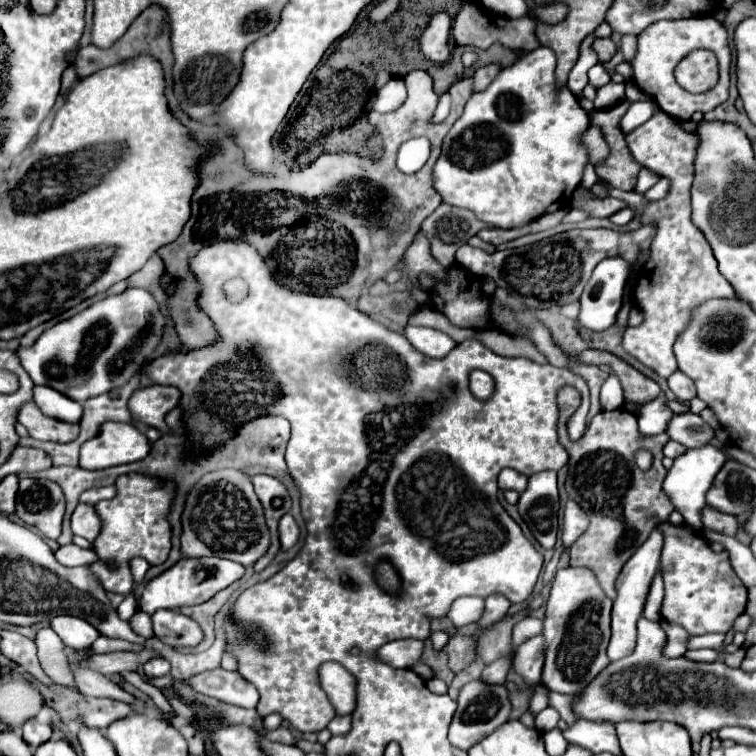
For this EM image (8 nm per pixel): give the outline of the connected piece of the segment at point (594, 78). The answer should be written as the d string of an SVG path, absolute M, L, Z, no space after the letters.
M595 64L595 66L589 70L589 84L593 84L595 88L605 86L609 80L611 80L611 74L607 72L607 68L605 68L603 64Z

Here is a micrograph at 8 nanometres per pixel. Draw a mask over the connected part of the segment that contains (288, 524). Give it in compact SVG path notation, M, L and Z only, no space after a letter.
M285 514L279 522L279 540L281 540L281 550L293 548L299 540L299 526L291 514Z

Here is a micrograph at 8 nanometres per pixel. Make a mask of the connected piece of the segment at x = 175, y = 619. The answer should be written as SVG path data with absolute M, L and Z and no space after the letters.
M157 610L153 616L153 632L169 646L197 646L203 640L199 624L177 610Z

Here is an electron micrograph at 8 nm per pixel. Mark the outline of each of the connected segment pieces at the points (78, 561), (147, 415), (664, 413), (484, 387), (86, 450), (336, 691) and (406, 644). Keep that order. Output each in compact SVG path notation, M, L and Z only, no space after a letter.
M67 544L61 546L55 552L55 558L63 564L63 566L85 566L85 564L93 564L99 560L99 556L93 550L83 550L75 544Z
M151 386L151 388L139 388L131 398L131 412L137 422L143 422L147 426L153 426L161 430L163 434L169 434L165 420L165 414L173 410L181 400L181 390L175 386Z
M661 394L657 400L651 400L649 404L643 404L639 412L639 432L653 436L663 430L667 430L669 420L673 412L667 406L667 398Z
M473 370L469 375L469 388L475 398L485 400L494 392L495 383L488 373L482 370Z
M105 422L97 436L81 446L79 466L85 470L101 470L117 464L143 460L151 450L145 434L132 423Z
M327 662L319 670L321 686L333 702L337 714L351 714L355 710L355 692L357 680L341 664Z
M415 638L395 640L379 648L379 658L393 668L411 668L421 660L423 646L425 646L423 640L415 640Z

